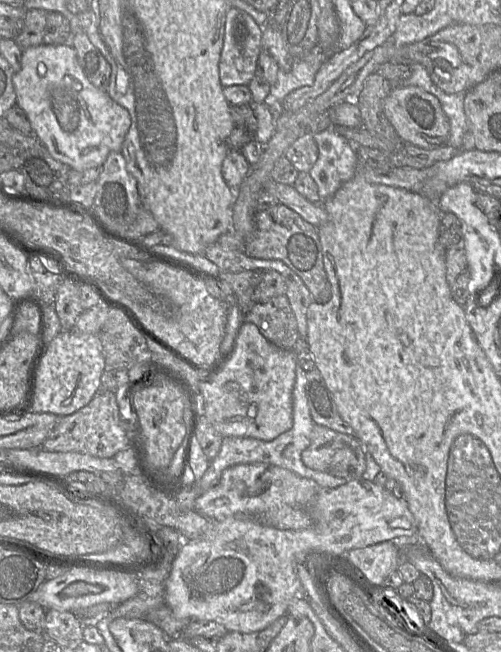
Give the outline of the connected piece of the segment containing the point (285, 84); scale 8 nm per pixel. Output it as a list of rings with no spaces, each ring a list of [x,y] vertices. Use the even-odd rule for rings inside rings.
[[[316,46],[306,56],[294,59],[291,71],[285,72],[279,69],[277,81],[271,86],[264,103],[269,107],[281,105],[284,98],[294,90],[312,86],[316,74],[327,59],[328,56],[323,50]]]

